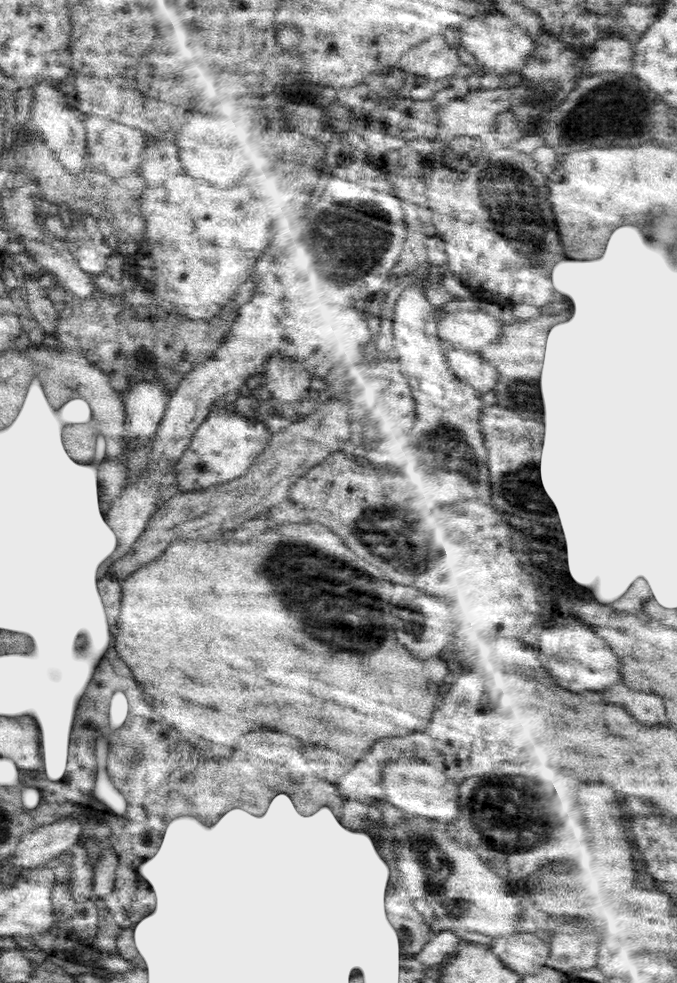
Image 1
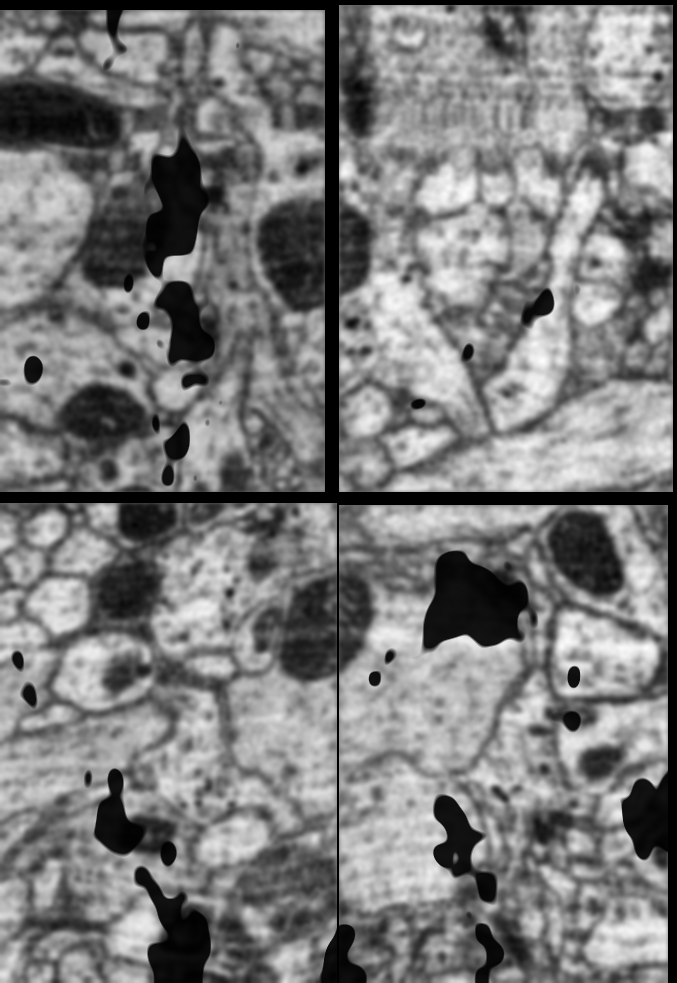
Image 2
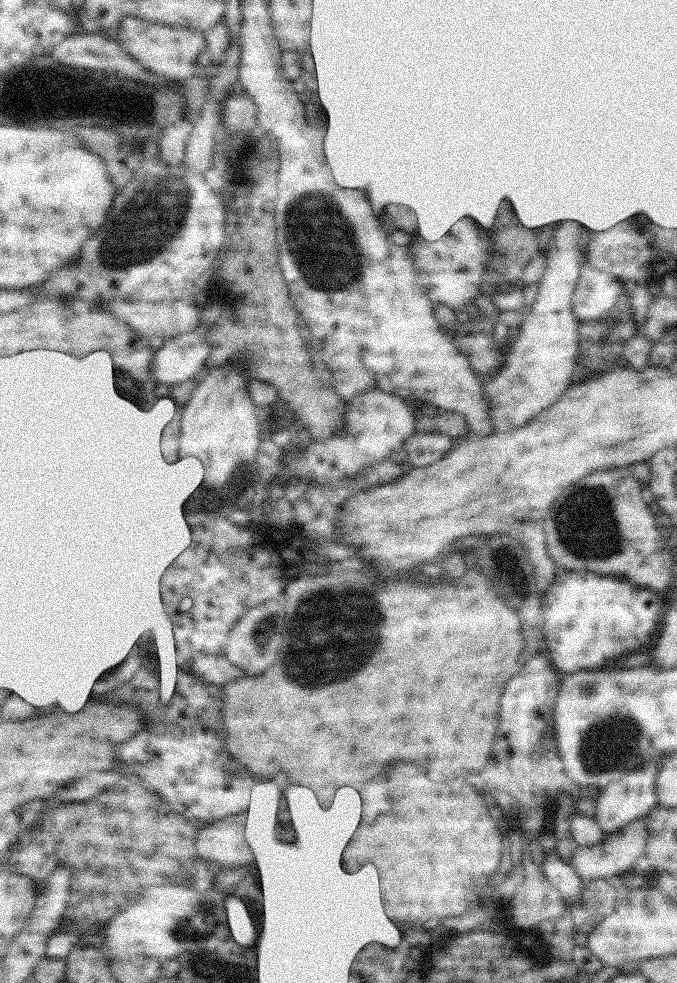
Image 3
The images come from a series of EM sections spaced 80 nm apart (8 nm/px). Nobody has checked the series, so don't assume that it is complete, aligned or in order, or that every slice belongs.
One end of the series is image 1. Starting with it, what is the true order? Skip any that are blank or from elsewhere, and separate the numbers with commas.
1, 2, 3

